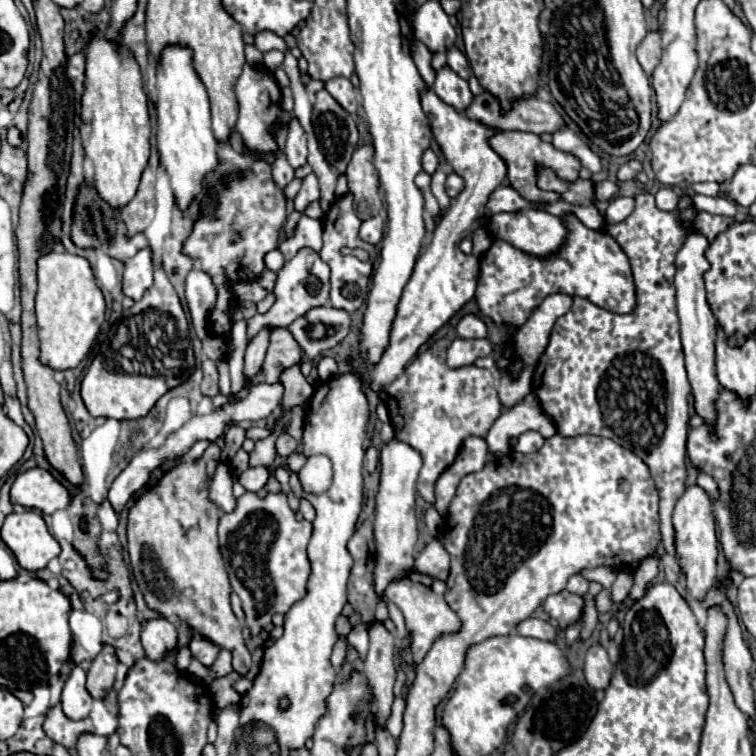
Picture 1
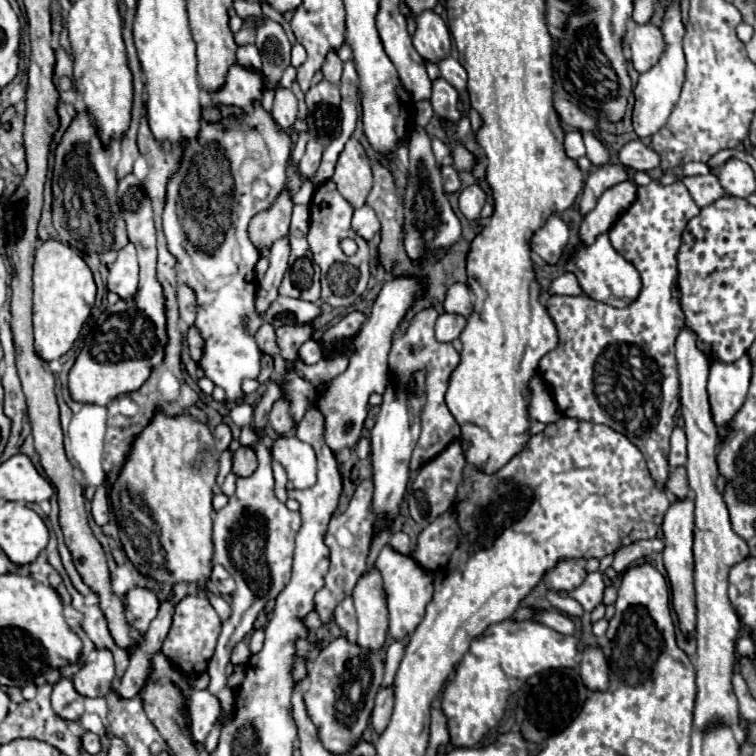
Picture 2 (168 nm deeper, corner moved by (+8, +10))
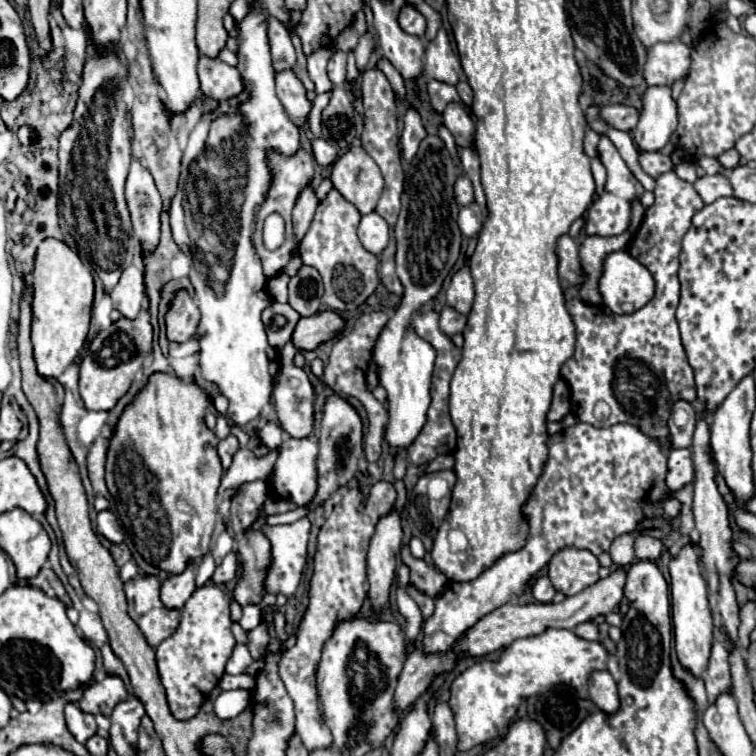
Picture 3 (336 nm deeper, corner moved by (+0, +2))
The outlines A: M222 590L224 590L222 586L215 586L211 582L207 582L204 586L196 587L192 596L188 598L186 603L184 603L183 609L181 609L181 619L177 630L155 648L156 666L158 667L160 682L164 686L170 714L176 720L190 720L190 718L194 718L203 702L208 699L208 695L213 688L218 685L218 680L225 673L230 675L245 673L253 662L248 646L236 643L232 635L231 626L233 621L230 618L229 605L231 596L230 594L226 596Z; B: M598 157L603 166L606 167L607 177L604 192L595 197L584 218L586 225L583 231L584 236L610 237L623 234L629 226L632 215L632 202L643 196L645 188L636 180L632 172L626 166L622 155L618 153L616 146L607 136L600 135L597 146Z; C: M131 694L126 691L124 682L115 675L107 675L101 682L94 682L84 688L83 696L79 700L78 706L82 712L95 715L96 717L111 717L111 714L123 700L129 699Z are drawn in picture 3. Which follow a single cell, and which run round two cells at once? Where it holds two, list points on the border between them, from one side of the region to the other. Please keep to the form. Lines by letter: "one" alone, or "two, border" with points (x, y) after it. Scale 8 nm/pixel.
A: two, border (236, 643), (224, 666), (225, 672)
B: one
C: one

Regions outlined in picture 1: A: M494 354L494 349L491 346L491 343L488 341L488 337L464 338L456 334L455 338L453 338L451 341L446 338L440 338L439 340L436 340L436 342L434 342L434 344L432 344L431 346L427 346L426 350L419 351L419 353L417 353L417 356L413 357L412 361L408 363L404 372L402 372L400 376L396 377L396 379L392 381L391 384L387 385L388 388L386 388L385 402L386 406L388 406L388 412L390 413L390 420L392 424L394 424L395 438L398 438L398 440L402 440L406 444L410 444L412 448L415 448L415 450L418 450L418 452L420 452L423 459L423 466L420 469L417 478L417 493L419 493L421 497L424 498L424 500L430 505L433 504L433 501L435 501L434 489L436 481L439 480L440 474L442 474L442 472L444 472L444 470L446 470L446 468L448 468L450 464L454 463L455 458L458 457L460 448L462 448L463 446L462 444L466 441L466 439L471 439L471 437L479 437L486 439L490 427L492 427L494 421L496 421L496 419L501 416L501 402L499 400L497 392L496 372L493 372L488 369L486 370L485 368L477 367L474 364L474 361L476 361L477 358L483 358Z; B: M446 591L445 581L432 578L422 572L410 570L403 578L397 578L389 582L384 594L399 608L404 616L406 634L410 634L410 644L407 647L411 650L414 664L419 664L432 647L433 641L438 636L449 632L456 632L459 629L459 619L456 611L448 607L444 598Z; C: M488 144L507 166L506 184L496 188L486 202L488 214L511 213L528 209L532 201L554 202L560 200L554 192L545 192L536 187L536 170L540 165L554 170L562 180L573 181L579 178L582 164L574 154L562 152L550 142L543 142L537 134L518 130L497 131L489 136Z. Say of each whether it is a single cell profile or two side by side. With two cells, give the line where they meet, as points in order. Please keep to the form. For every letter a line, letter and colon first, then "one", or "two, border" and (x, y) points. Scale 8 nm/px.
A: two, border (450, 341), (446, 349), (446, 362), (451, 367), (473, 363)
B: one
C: two, border (506, 184), (511, 185), (525, 199), (531, 201)

